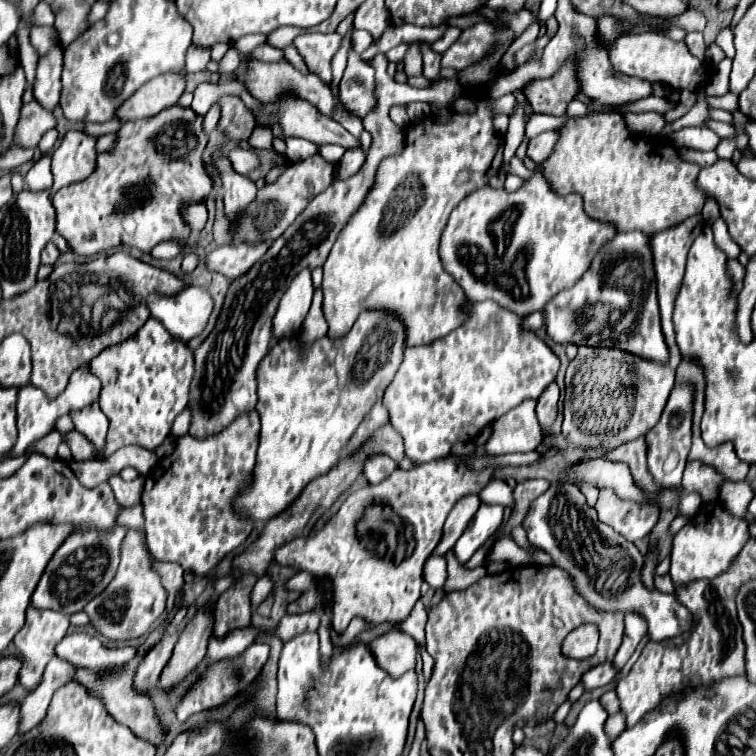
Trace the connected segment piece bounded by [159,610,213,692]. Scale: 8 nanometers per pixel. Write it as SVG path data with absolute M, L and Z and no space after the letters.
M199 610L193 616L193 620L183 628L173 648L173 656L169 658L159 678L159 684L165 692L173 690L173 686L177 686L181 678L189 676L203 662L211 630L213 630L213 616L211 612L205 610Z

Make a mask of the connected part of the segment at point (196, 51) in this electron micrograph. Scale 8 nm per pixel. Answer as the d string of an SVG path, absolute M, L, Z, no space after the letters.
M191 46L187 52L187 72L199 72L207 70L207 64L211 62L211 50L201 46Z

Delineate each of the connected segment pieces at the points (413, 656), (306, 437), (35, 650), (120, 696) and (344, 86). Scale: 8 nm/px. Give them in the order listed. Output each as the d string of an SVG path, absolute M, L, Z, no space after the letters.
M397 630L387 632L379 638L375 638L369 646L377 658L377 664L395 678L405 674L407 670L415 668L419 646L405 632L397 632Z
M367 310L361 312L351 332L343 338L331 340L325 336L311 344L307 352L299 352L297 338L283 338L269 350L257 368L257 412L261 422L257 464L251 482L245 484L233 500L235 514L251 518L257 526L269 522L273 516L281 514L311 480L327 474L339 460L357 454L367 438L389 424L389 414L381 398L401 364L403 342L405 328L397 318L387 312Z
M35 606L27 608L25 626L13 640L23 656L19 682L27 690L39 686L49 660L49 648L55 648L55 644L67 634L67 628L67 614L59 614L57 610L37 610Z
M155 628L149 638L143 642L143 646L139 646L139 656L135 656L129 664L127 664L127 670L123 676L117 676L117 678L109 678L109 680L99 680L99 670L87 670L87 668L77 668L77 674L75 674L75 680L79 680L93 696L99 696L105 700L107 704L107 712L117 718L117 722L129 726L133 730L133 734L137 734L141 740L147 740L155 746L161 746L167 738L167 730L163 728L159 716L155 714L155 708L153 708L153 700L145 694L139 694L137 690L133 690L131 686L131 678L133 678L133 672L141 660L141 656L161 638L161 628Z
M349 50L349 60L345 74L339 82L339 94L343 104L357 116L365 116L375 106L375 78L373 68L365 64L353 50Z

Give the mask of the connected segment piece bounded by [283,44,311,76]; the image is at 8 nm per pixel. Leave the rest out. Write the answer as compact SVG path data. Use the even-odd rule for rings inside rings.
M291 44L291 46L287 46L287 48L283 48L283 52L285 52L285 58L287 58L287 60L289 60L289 62L291 62L291 64L301 72L301 74L305 74L305 76L307 76L307 74L311 74L311 72L309 72L309 68L305 66L305 60L301 60L301 56L297 54L297 48L295 48L293 44Z

